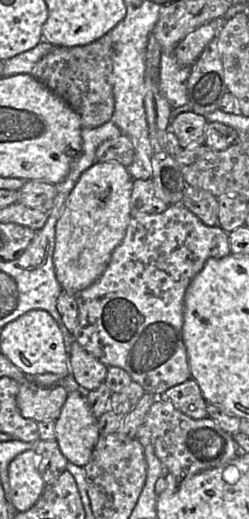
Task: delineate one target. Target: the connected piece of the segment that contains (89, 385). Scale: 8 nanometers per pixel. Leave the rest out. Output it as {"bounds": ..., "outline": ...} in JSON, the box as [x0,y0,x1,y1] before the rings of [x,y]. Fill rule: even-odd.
{"bounds":[69,340,108,397],"outline":[[[75,340],[72,341],[69,347],[69,367],[70,374],[74,377],[80,386],[80,389],[86,392],[86,397],[87,392],[97,389],[102,383],[104,383],[108,369],[106,365],[98,361],[93,355],[84,350]]]}

